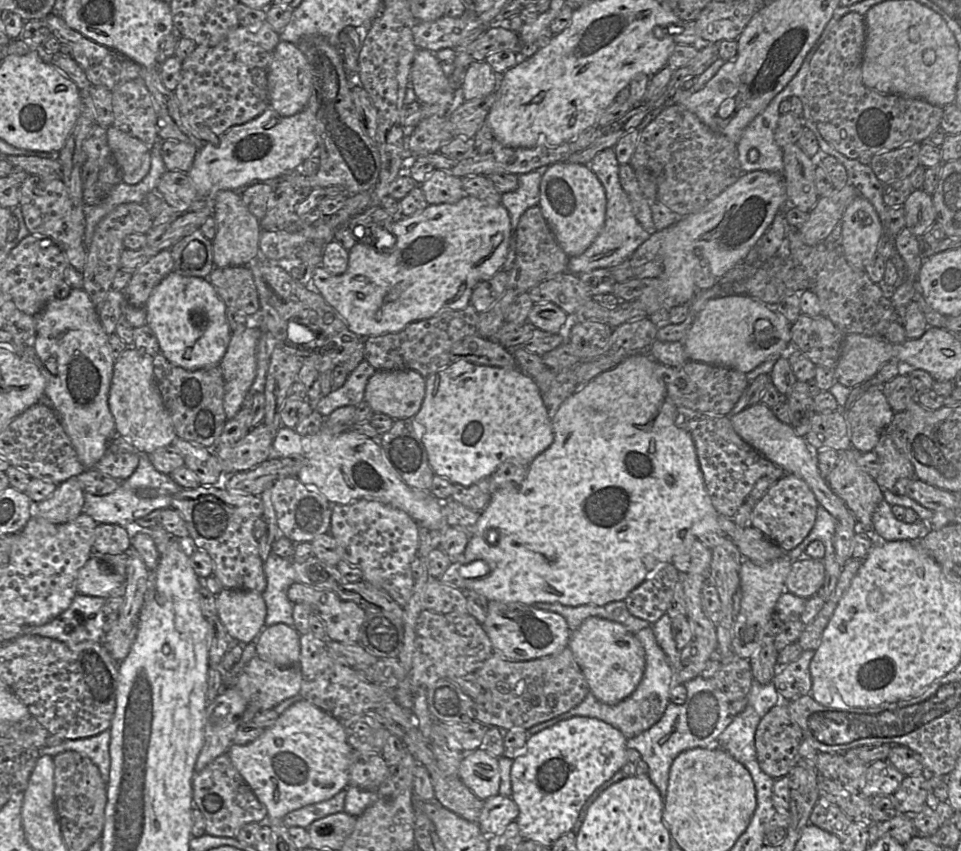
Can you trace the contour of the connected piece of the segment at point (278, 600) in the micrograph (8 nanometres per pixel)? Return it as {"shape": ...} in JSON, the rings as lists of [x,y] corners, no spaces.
{"shape":[[[271,552],[264,562],[264,571],[267,579],[266,589],[262,592],[267,607],[265,626],[283,623],[293,627],[294,603],[287,596],[289,587],[297,582],[292,559]]]}

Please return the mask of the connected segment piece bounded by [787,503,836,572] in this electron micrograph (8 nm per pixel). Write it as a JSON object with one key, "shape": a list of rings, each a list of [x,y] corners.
{"shape":[[[818,503],[815,523],[807,537],[794,549],[787,552],[791,565],[792,562],[805,556],[806,547],[814,540],[821,541],[825,546],[825,556],[822,559],[825,572],[832,568],[832,560],[835,560],[833,538],[836,529],[836,519]]]}

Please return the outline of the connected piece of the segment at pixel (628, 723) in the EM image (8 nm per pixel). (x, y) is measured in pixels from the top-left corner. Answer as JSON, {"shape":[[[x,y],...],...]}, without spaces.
{"shape":[[[652,626],[638,631],[635,635],[645,650],[646,664],[643,677],[630,696],[617,704],[606,704],[599,701],[591,692],[589,692],[580,704],[563,713],[563,716],[556,716],[531,727],[527,731],[528,736],[573,716],[586,716],[603,720],[619,729],[627,739],[632,739],[656,724],[662,718],[670,703],[673,669],[664,651],[656,642]]]}

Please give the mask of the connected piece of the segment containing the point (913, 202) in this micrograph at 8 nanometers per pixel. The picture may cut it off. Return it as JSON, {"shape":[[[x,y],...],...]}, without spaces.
{"shape":[[[923,189],[914,190],[905,201],[906,227],[916,236],[924,233],[936,222],[932,195]]]}

